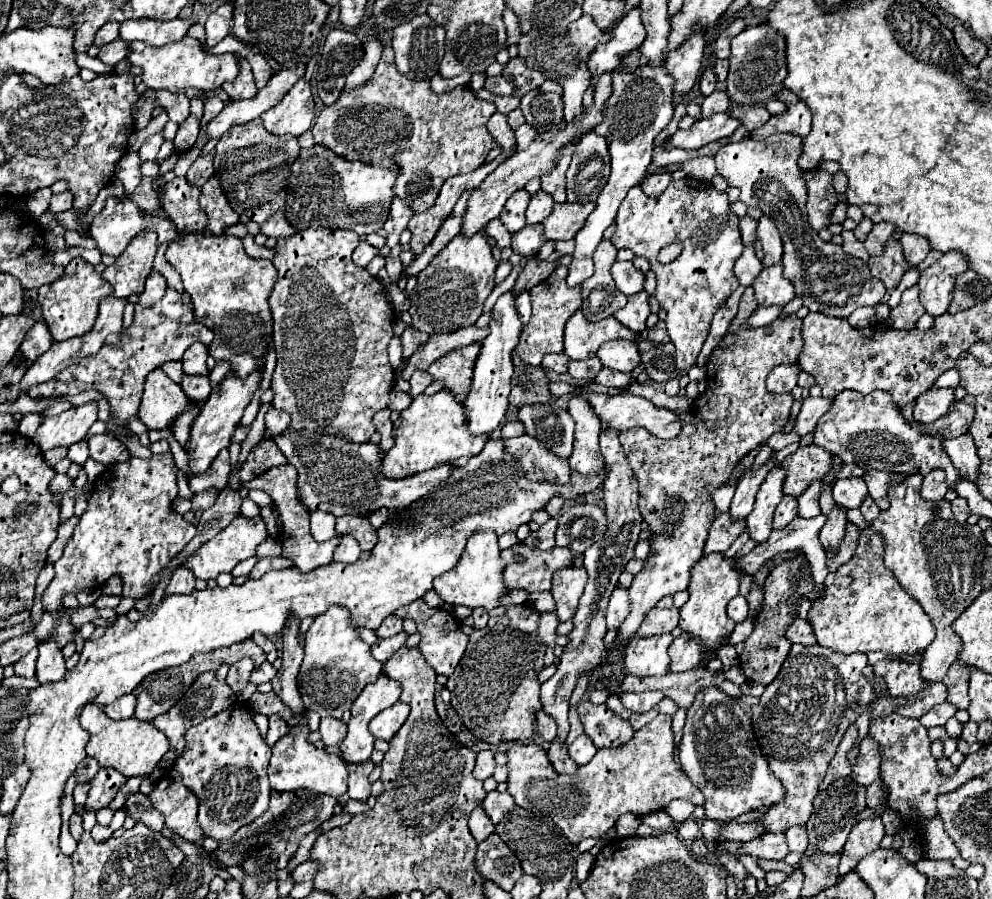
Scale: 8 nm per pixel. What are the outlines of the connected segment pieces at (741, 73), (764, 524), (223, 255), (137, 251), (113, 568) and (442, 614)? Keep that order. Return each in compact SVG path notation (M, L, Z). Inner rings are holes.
M766 25L746 27L732 39L730 71L726 79L726 93L736 105L754 105L774 99L782 91L782 81L786 77L786 45L782 35L766 33Z
M776 465L774 469L770 469L766 473L766 479L762 481L756 501L754 501L754 509L752 513L746 517L746 525L750 531L750 537L758 543L766 541L768 535L772 533L772 517L774 517L774 509L782 499L782 485L786 479L786 469Z
M192 233L192 235L178 235L166 249L168 263L180 273L186 293L190 293L194 303L194 315L200 323L214 331L216 341L208 347L208 353L216 361L228 361L230 369L240 377L248 379L254 371L260 369L258 359L266 357L270 349L270 335L272 335L272 315L268 307L270 291L276 283L276 271L270 259L254 259L246 255L242 247L242 239L232 235L206 235L206 233Z
M142 231L130 241L124 253L106 267L102 277L114 287L116 297L128 297L142 293L146 277L152 273L152 261L158 249L158 237L154 231Z
M170 451L152 459L132 457L126 463L106 469L106 477L94 489L62 557L54 563L56 575L42 595L44 609L60 616L56 631L50 635L58 647L64 647L76 631L68 616L58 613L62 611L62 595L98 589L108 577L120 575L126 583L126 597L146 597L152 577L196 535L196 527L170 509L178 495L174 473L176 465Z
M422 599L412 601L410 605L398 607L398 611L394 611L394 615L398 615L398 617L410 617L410 619L416 621L418 631L420 631L420 635L422 635L420 651L422 651L422 655L426 657L428 665L430 665L436 673L452 675L452 671L454 671L454 667L458 665L458 661L462 659L464 649L466 649L466 643L468 643L468 637L460 631L458 619L454 619L454 615L452 615L450 611L442 609L442 607L430 609Z

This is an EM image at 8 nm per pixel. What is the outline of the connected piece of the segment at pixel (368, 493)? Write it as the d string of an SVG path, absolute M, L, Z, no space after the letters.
M284 431L274 437L278 449L286 455L288 463L298 471L298 497L302 503L314 511L316 507L322 511L330 511L332 515L358 513L366 515L380 507L396 509L406 507L420 497L432 493L440 483L448 481L454 473L456 465L442 465L430 471L406 477L406 479L382 479L378 475L378 463L382 455L372 443L346 443L346 439L330 437L330 435L298 435L296 431Z

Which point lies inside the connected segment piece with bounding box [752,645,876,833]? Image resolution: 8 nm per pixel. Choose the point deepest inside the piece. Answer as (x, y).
(802, 715)

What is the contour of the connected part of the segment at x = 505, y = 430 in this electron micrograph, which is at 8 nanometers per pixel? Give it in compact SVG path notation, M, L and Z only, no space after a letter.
M508 421L508 423L504 423L504 427L502 427L500 433L502 433L502 439L508 439L508 437L520 437L526 431L524 431L524 427L522 427L520 421Z

